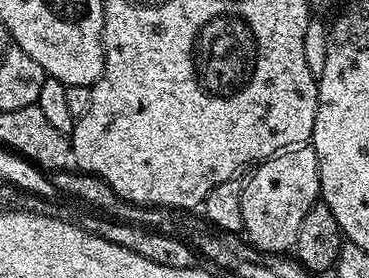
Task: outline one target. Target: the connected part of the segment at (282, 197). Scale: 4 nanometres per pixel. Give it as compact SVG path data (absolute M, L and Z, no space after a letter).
M299 145L293 149L287 149L277 155L273 155L270 159L261 160L251 171L254 172L251 173L250 180L247 178L242 188L242 212L244 213L242 231L262 251L274 251L270 253L289 252L296 241L296 233L300 233L300 221L304 221L304 213L308 213L308 209L312 209L312 205L319 202L320 199L320 173L318 172L318 158L316 157L313 146Z

